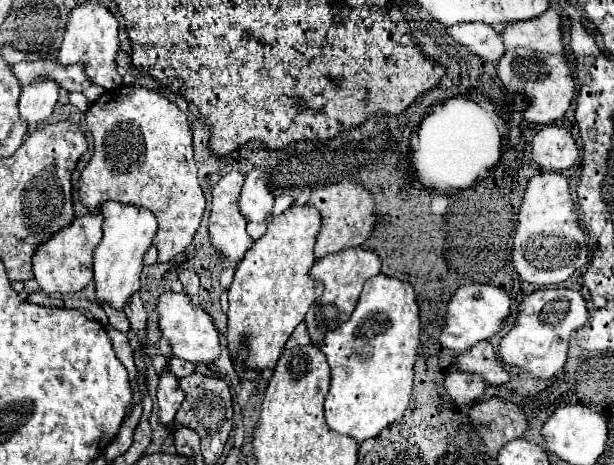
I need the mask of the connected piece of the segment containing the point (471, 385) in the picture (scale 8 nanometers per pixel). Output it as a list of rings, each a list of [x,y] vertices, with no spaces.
[[[454,371],[446,377],[444,387],[446,387],[452,401],[456,401],[458,405],[470,405],[470,403],[474,403],[476,399],[482,397],[486,383],[480,375]]]

